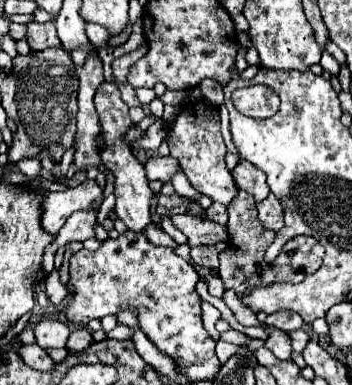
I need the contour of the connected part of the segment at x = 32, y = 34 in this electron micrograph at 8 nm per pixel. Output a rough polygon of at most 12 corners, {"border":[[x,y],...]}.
{"border":[[30,22],[26,38],[34,50],[62,46],[52,22]]}

